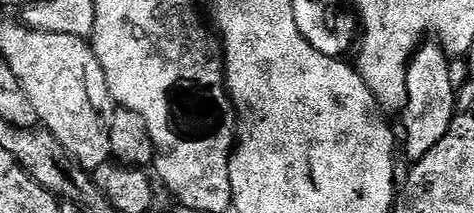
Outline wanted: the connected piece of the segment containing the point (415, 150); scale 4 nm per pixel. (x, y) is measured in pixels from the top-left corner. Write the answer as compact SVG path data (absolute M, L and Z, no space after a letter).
M426 42L414 53L406 67L408 98L400 119L406 127L406 156L410 162L416 162L432 150L448 134L450 123L454 121L454 76L450 73L451 57L446 55L442 45L437 42Z

